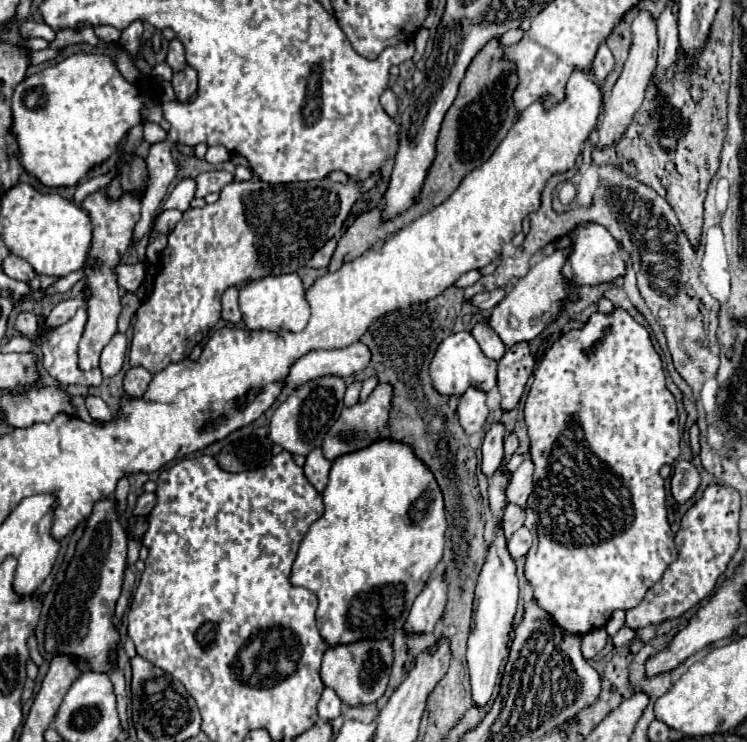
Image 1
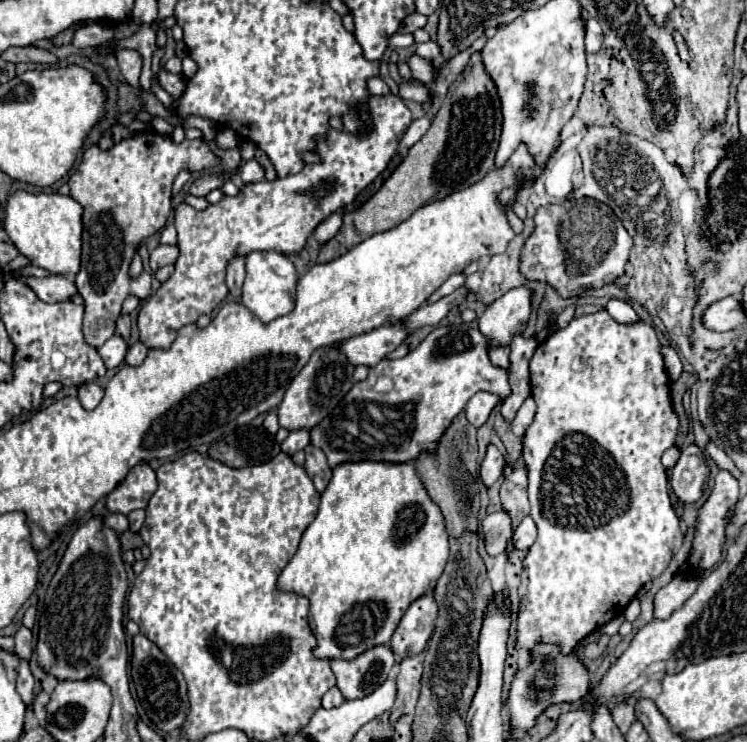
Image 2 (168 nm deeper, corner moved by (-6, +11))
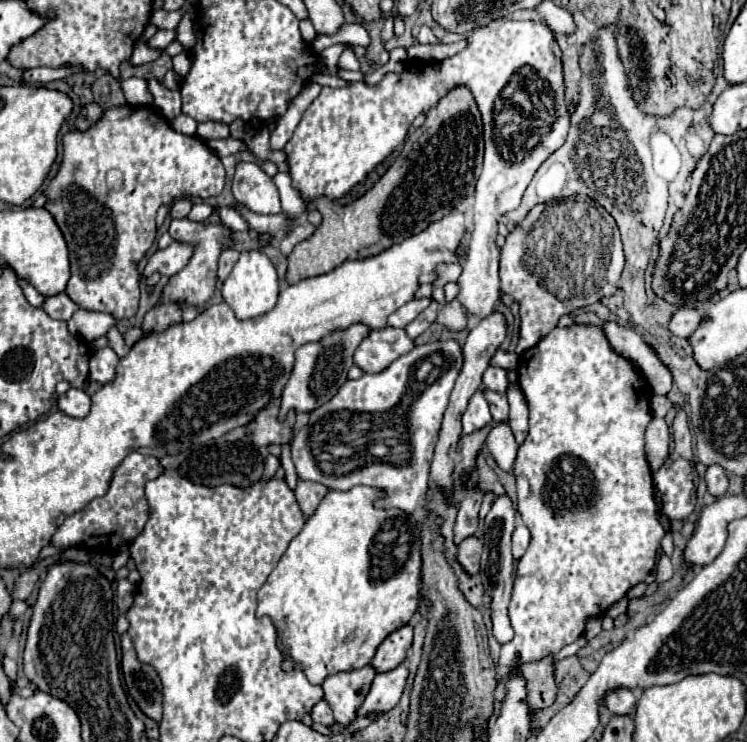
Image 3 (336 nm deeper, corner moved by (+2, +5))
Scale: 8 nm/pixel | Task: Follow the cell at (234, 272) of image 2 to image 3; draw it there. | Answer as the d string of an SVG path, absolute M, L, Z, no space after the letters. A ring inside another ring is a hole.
M229 247L229 249L221 251L221 255L219 255L219 271L217 271L217 277L221 281L225 281L225 275L229 275L229 271L233 269L233 263L237 263L237 259L239 259L239 251L237 249Z

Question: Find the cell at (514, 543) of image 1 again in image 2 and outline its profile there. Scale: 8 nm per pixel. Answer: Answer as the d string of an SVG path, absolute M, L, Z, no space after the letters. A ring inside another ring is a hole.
M525 517L513 533L513 547L515 549L529 549L535 539L537 539L535 521L531 517Z

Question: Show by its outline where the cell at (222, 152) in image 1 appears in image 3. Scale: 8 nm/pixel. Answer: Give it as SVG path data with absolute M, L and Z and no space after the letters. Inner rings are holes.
M203 121L197 125L197 135L205 139L223 139L229 137L229 125L223 121Z

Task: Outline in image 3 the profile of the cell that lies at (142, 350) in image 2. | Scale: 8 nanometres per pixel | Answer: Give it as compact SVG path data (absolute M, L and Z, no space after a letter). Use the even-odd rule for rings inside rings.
M111 327L105 337L107 337L107 341L109 341L109 347L111 347L119 357L125 357L125 355L129 353L129 347L125 345L123 335L117 331L117 327Z

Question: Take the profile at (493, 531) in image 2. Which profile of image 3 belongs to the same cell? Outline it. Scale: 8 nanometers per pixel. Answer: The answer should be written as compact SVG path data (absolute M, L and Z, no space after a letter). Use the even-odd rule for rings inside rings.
M467 537L459 547L457 547L457 563L463 567L467 575L475 575L479 571L479 559L481 559L481 539Z

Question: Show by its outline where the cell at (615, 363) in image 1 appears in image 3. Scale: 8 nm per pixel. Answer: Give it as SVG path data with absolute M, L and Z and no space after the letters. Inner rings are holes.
M571 325L565 329L555 327L535 347L531 347L529 351L525 351L519 357L517 375L519 375L519 387L525 395L527 405L529 405L529 435L527 435L525 443L519 447L513 473L517 477L517 511L519 511L525 527L531 531L531 543L517 565L513 597L509 603L509 617L511 617L511 625L515 631L515 639L513 639L513 643L501 645L499 665L503 665L503 667L513 667L515 657L519 657L521 663L539 661L541 657L553 655L559 649L563 649L565 645L577 641L579 635L583 633L589 617L599 615L599 611L605 613L613 603L617 603L621 597L625 597L625 593L633 585L645 581L645 577L655 567L657 553L659 553L657 549L661 547L661 539L665 535L665 529L657 521L657 503L653 497L653 477L651 477L651 469L649 469L649 463L645 459L645 449L643 449L643 433L651 421L651 409L649 409L651 387L633 369L631 361L617 355L609 347L609 341L605 339L603 329L595 327L595 325Z

